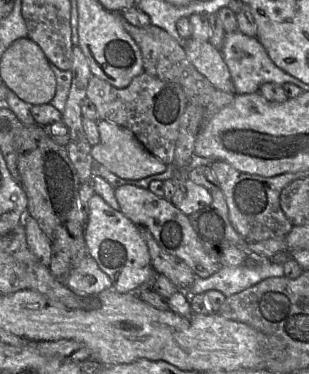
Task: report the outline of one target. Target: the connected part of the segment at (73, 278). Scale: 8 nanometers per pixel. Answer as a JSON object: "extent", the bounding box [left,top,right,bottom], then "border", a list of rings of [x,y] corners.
{"extent":[65,256,112,297],"border":[[[90,256],[83,258],[77,267],[71,268],[65,285],[81,297],[95,297],[106,289],[111,289],[112,281]]]}

